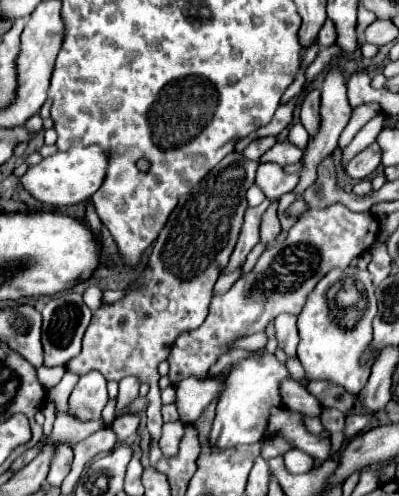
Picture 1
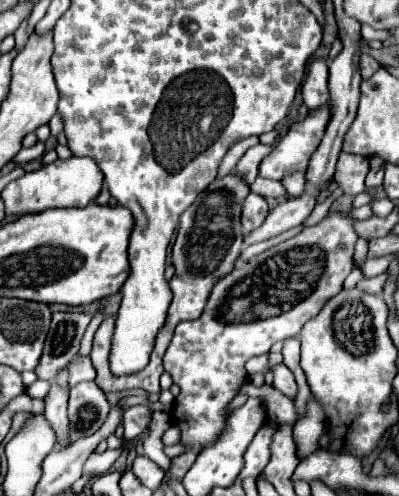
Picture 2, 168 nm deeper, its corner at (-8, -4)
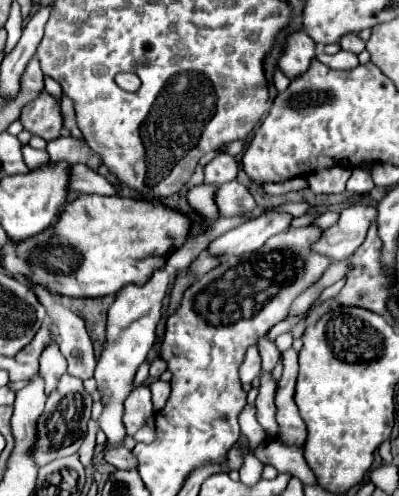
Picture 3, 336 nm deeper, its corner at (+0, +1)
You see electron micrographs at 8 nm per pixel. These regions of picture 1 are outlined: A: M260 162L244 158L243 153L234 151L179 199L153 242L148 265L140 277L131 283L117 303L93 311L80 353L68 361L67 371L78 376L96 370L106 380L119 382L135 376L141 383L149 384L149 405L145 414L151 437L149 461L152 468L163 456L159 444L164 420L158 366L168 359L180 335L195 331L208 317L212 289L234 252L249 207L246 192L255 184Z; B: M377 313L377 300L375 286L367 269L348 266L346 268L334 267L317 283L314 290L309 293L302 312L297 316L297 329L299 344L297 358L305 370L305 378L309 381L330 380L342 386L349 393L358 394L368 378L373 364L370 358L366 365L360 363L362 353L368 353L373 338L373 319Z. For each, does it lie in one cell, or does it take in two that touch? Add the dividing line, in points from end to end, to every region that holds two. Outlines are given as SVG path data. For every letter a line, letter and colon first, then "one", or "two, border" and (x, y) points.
A: one
B: one

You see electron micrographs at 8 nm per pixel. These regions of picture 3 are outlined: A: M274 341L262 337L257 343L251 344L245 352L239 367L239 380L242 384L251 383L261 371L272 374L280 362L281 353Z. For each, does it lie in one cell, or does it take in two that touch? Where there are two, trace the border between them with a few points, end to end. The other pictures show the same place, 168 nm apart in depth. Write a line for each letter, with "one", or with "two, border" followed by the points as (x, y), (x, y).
A: two, border (257, 342), (259, 356), (261, 370)

